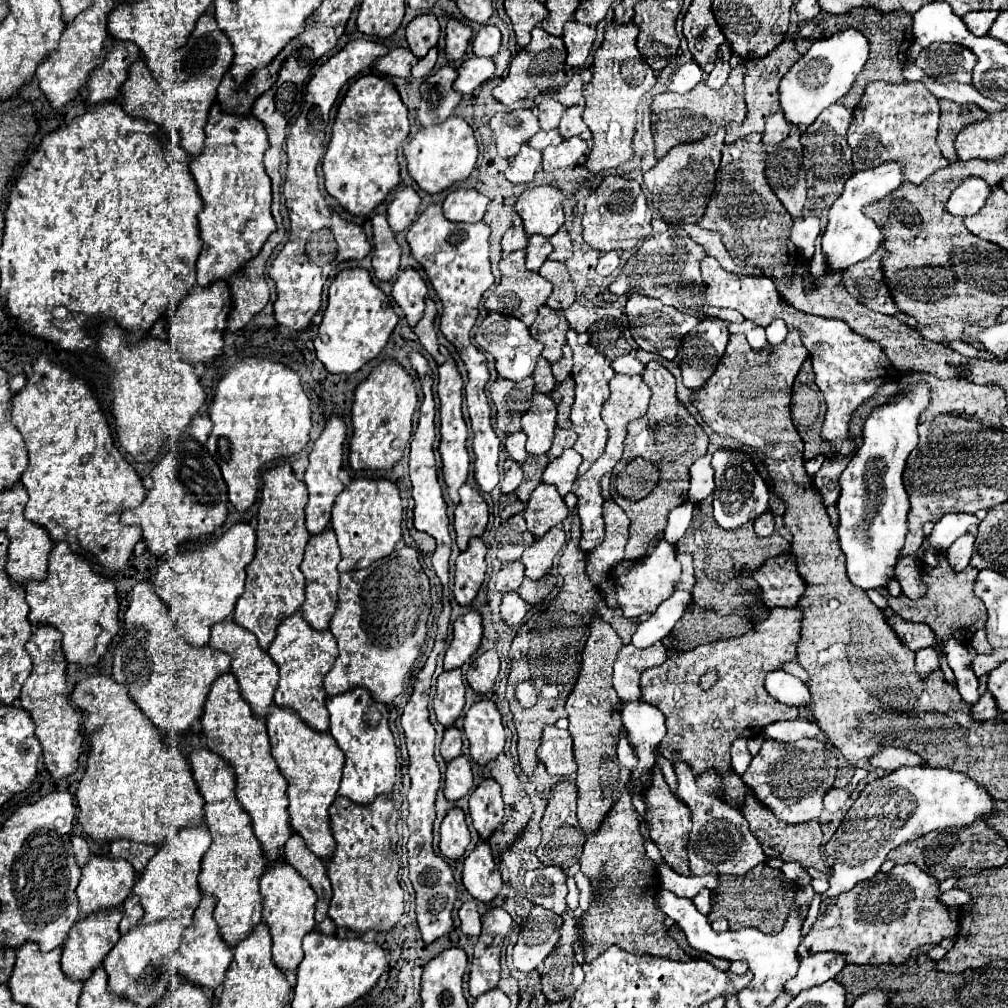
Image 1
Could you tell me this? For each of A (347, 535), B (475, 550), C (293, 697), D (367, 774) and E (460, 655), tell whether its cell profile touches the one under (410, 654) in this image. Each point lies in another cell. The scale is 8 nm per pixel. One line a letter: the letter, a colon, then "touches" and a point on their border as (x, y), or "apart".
A: touches (372, 563)
B: apart
C: touches (332, 664)
D: touches (358, 687)
E: apart

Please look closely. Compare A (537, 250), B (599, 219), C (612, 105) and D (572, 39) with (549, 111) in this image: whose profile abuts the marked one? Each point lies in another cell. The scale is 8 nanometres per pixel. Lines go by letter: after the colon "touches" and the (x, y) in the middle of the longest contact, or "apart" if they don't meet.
A: apart
B: apart
C: apart
D: apart

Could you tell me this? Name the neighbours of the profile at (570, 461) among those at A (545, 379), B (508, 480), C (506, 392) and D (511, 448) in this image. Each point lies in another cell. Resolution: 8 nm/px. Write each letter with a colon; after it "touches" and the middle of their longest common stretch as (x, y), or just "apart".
A: apart
B: apart
C: apart
D: apart

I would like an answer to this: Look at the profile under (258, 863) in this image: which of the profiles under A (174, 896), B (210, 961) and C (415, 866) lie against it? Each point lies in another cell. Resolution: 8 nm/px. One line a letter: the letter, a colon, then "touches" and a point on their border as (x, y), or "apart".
A: touches (202, 857)
B: touches (216, 921)
C: apart

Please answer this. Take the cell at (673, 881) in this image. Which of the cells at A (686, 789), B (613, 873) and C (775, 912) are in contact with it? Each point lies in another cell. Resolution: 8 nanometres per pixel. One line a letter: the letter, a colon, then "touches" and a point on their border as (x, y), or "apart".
A: touches (705, 874)
B: touches (658, 878)
C: touches (718, 884)

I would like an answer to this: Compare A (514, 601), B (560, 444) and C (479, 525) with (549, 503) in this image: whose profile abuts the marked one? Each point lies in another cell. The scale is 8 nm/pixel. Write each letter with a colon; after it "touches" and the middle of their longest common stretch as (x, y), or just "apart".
A: apart
B: apart
C: apart

